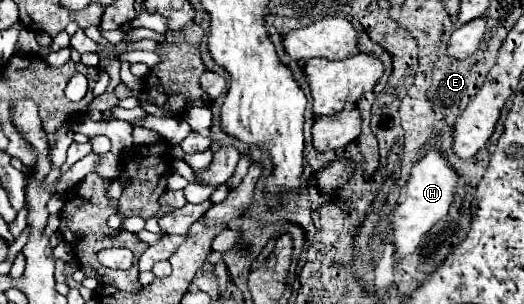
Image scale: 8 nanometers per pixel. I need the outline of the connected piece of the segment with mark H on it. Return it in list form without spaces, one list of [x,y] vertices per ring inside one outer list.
[[[427,149],[427,153],[421,157],[421,161],[413,167],[411,177],[407,181],[407,201],[397,205],[391,213],[389,227],[393,229],[389,235],[383,237],[383,241],[393,241],[395,251],[405,257],[413,253],[425,233],[431,231],[431,227],[445,219],[449,215],[449,209],[455,201],[455,191],[459,183],[459,171],[449,163],[449,159],[439,149]]]

